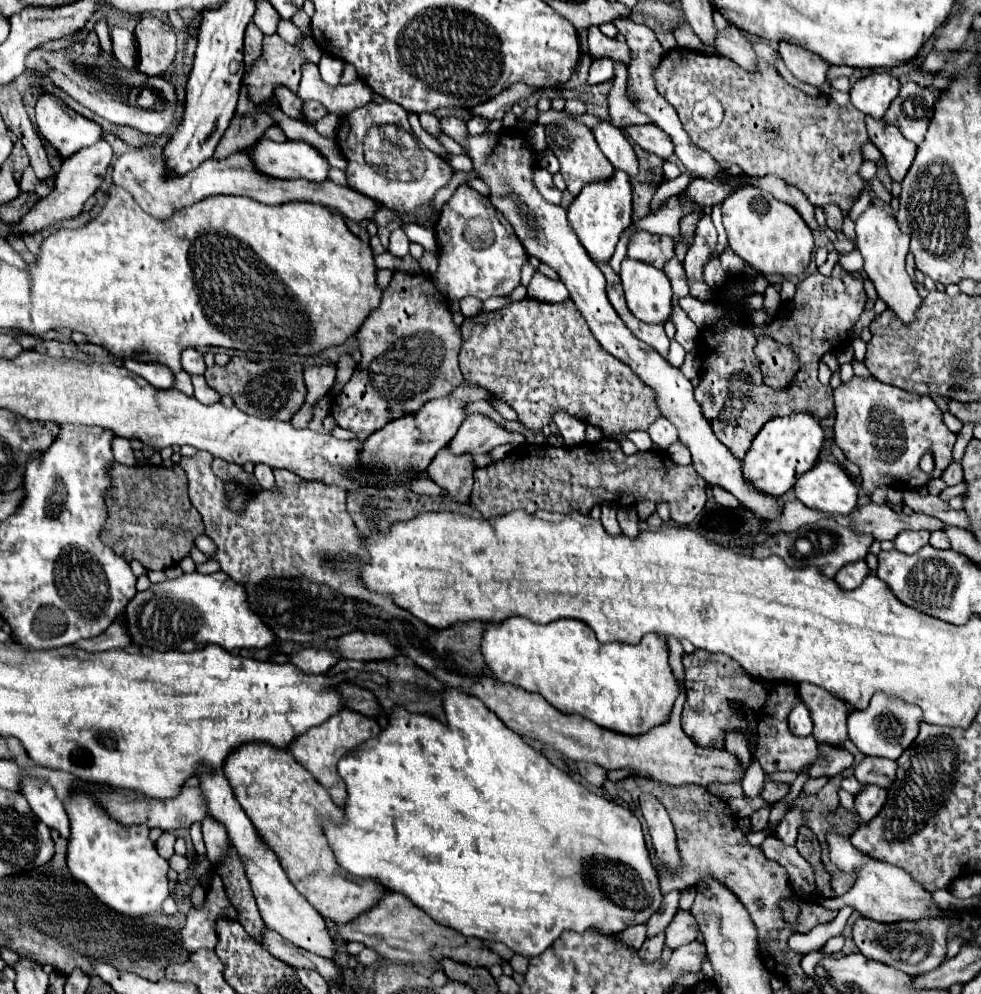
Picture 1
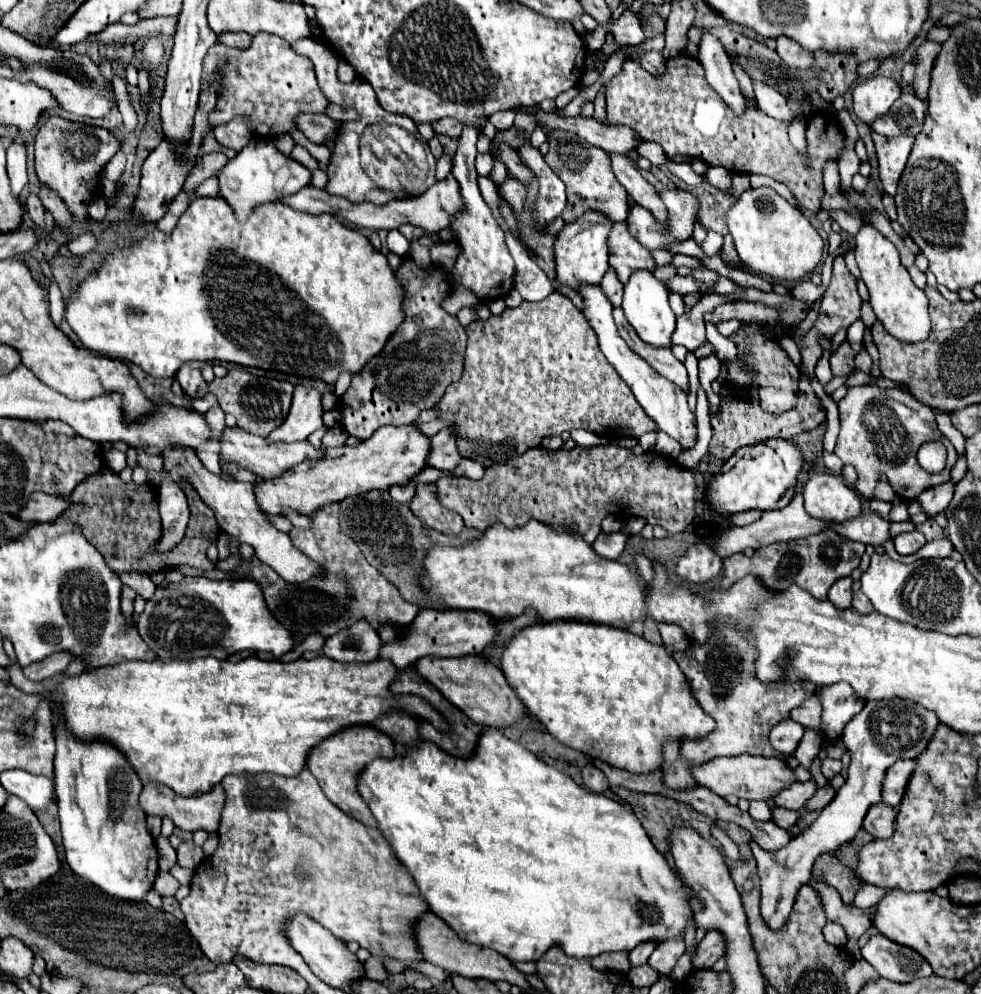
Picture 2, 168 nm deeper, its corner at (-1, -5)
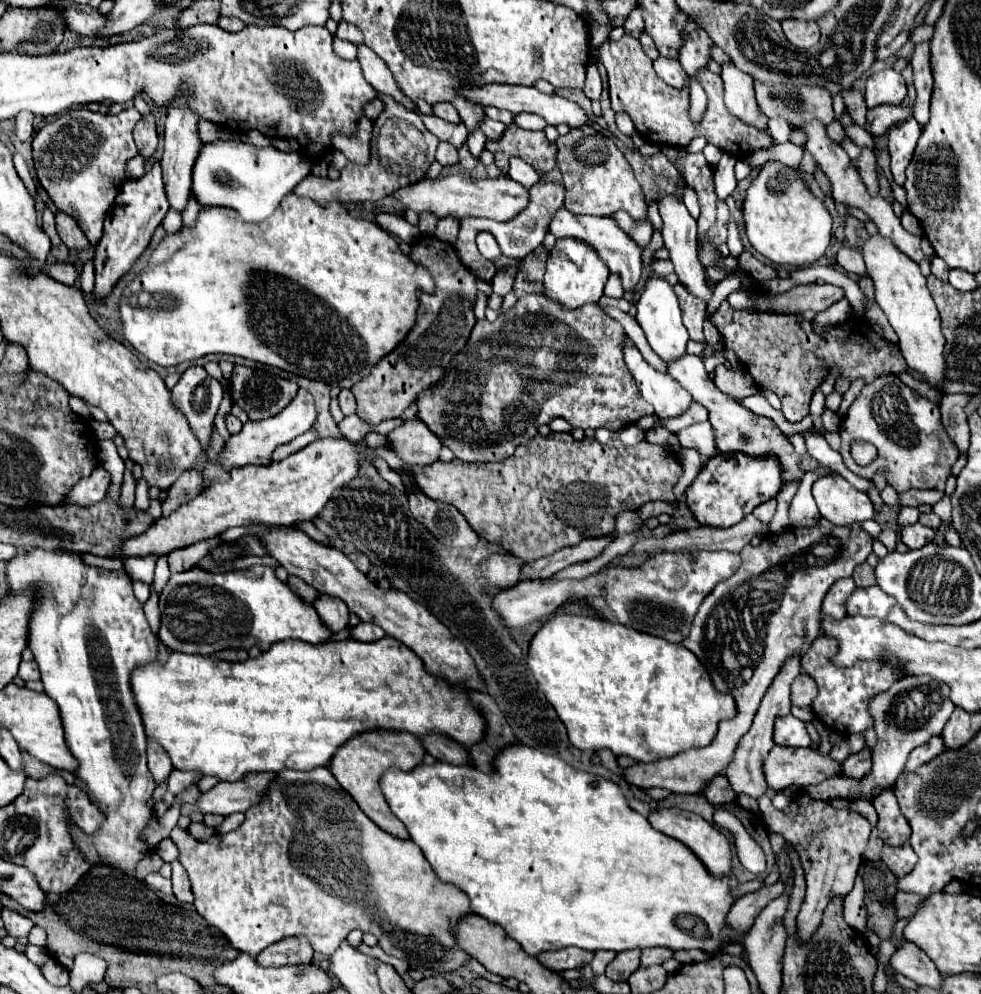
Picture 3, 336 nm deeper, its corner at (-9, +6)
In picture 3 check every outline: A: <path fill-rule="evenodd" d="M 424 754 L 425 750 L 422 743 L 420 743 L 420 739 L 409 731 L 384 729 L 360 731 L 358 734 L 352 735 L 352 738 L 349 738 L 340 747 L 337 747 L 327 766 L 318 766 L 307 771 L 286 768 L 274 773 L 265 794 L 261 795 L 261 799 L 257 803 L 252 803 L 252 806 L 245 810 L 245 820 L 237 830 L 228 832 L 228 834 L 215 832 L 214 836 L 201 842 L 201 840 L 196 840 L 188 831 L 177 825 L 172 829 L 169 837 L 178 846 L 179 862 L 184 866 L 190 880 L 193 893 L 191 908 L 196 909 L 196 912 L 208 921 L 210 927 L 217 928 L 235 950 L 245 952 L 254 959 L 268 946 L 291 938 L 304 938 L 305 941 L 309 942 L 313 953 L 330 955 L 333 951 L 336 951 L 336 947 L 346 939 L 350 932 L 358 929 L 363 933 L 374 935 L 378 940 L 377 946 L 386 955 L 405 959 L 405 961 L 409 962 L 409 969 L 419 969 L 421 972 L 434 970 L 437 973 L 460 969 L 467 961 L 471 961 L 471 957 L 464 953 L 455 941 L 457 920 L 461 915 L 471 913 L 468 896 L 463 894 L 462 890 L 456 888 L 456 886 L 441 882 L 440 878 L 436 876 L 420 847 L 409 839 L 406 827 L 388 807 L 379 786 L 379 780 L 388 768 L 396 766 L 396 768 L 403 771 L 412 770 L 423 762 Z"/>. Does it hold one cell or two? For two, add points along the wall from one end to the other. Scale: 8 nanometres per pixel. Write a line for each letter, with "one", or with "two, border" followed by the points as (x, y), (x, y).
A: two, border (327, 766), (326, 769), (337, 783), (377, 825), (393, 835), (408, 839)

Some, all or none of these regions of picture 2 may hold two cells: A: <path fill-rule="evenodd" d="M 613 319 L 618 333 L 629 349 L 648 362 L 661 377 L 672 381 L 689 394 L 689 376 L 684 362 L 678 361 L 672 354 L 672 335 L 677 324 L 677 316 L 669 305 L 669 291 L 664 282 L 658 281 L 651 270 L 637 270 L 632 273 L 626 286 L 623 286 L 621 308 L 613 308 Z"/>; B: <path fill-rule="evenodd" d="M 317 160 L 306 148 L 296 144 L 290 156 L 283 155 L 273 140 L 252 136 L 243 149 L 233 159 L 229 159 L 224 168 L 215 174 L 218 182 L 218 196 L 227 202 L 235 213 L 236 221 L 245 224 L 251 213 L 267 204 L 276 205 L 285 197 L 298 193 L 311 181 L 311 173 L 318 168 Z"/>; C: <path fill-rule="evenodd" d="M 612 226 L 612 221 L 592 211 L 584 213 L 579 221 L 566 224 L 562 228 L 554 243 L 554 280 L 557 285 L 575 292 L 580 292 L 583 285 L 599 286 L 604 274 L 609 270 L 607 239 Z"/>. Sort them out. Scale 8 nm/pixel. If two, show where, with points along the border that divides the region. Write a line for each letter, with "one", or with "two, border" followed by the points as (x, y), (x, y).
A: two, border (621, 307), (627, 322), (641, 340), (656, 348), (670, 348)
B: two, border (288, 156), (303, 164), (311, 172)
C: one

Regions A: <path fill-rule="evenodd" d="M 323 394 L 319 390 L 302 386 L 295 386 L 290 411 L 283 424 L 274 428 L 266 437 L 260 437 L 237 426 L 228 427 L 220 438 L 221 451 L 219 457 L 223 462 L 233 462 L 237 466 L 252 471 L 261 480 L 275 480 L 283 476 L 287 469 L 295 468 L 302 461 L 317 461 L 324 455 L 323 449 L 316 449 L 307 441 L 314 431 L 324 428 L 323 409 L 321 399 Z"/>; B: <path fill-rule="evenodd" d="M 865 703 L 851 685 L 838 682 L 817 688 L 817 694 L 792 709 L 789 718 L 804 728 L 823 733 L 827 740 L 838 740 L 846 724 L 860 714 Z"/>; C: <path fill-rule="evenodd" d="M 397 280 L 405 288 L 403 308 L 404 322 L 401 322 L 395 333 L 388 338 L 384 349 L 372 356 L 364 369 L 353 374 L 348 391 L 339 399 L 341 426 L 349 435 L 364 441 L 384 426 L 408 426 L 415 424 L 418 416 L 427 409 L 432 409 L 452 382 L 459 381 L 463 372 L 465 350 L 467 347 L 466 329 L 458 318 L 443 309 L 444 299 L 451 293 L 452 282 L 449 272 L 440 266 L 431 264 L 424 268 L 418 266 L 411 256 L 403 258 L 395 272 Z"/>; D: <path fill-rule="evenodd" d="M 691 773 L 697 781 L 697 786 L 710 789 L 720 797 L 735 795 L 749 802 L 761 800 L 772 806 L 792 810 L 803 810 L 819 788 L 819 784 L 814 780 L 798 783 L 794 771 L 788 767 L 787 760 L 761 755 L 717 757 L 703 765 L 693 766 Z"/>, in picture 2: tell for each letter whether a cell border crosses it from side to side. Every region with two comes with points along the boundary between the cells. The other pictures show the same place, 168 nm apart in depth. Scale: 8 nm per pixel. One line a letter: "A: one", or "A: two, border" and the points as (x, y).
A: two, border (265, 437), (269, 443), (306, 440)
B: two, border (817, 694), (816, 696), (821, 705), (820, 731)
C: one
D: two, border (796, 782), (778, 792), (772, 798), (771, 804)

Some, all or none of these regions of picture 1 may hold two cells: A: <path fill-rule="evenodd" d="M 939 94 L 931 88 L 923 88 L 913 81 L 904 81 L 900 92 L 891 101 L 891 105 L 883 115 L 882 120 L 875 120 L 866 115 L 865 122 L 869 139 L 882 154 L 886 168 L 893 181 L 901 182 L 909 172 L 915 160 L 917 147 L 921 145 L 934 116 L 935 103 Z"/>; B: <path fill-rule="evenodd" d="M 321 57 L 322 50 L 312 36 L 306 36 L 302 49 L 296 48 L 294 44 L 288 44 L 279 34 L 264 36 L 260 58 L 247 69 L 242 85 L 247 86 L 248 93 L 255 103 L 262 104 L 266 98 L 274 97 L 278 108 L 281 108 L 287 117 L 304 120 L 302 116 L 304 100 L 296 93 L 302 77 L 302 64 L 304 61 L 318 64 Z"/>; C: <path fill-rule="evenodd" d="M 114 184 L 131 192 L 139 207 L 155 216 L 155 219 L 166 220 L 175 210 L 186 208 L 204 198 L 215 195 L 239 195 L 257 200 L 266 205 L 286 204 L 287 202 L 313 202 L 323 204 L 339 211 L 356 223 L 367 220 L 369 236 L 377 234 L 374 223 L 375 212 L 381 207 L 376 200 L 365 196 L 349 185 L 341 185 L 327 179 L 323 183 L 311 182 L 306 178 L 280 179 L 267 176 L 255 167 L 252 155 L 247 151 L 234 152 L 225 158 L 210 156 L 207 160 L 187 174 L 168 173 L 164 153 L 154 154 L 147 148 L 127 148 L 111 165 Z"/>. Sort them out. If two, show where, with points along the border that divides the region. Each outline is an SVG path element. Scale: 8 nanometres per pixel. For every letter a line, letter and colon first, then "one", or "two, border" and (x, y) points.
A: two, border (882, 120), (884, 119), (892, 123), (909, 140), (917, 145)
B: two, border (296, 93), (280, 84), (274, 89), (272, 96)
C: one

